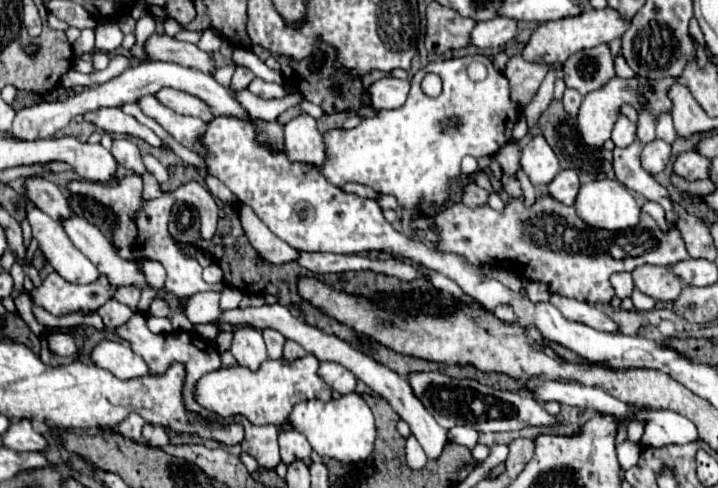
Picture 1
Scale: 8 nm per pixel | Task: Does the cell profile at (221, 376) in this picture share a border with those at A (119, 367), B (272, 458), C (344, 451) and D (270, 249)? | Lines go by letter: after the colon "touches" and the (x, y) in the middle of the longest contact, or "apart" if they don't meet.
A: apart
B: touches (252, 423)
C: touches (306, 400)
D: apart

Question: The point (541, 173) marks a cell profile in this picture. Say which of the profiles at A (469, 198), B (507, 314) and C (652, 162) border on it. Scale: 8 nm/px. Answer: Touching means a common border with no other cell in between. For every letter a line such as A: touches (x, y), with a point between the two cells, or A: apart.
A: apart
B: apart
C: apart

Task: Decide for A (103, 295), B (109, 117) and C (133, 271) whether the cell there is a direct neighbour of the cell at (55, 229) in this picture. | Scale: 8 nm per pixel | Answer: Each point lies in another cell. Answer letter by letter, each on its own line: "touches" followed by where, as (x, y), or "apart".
A: touches (73, 282)
B: apart
C: touches (80, 250)

